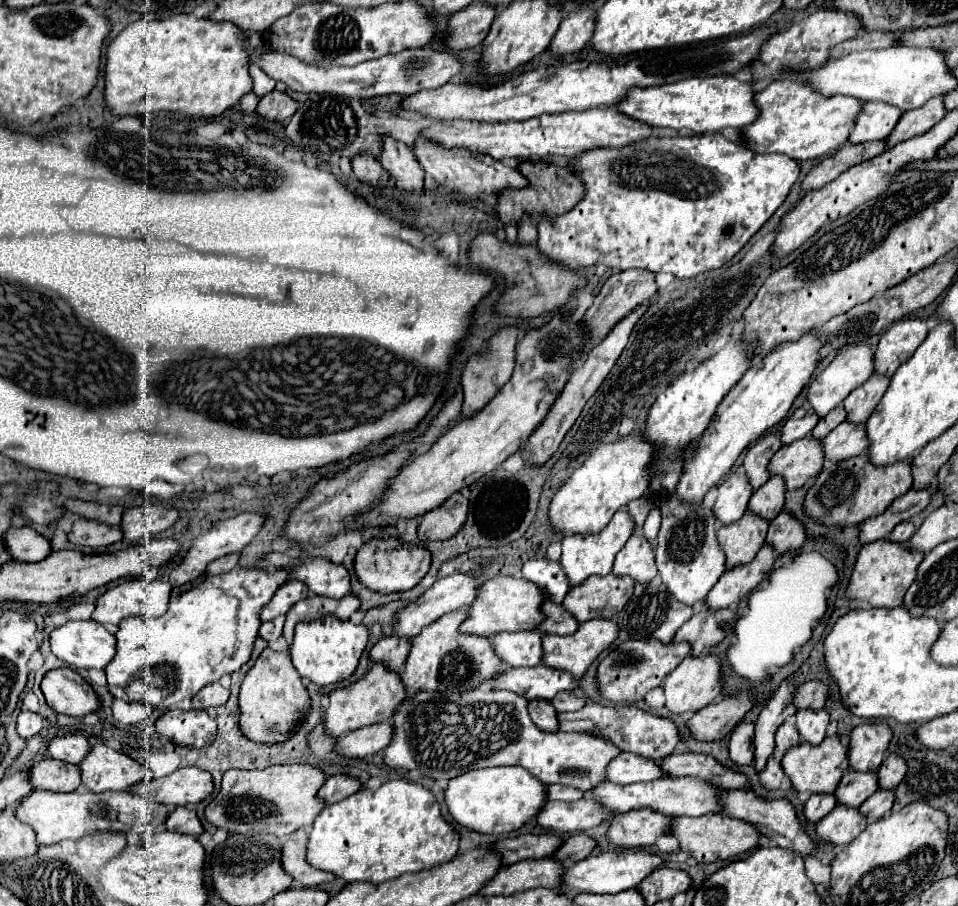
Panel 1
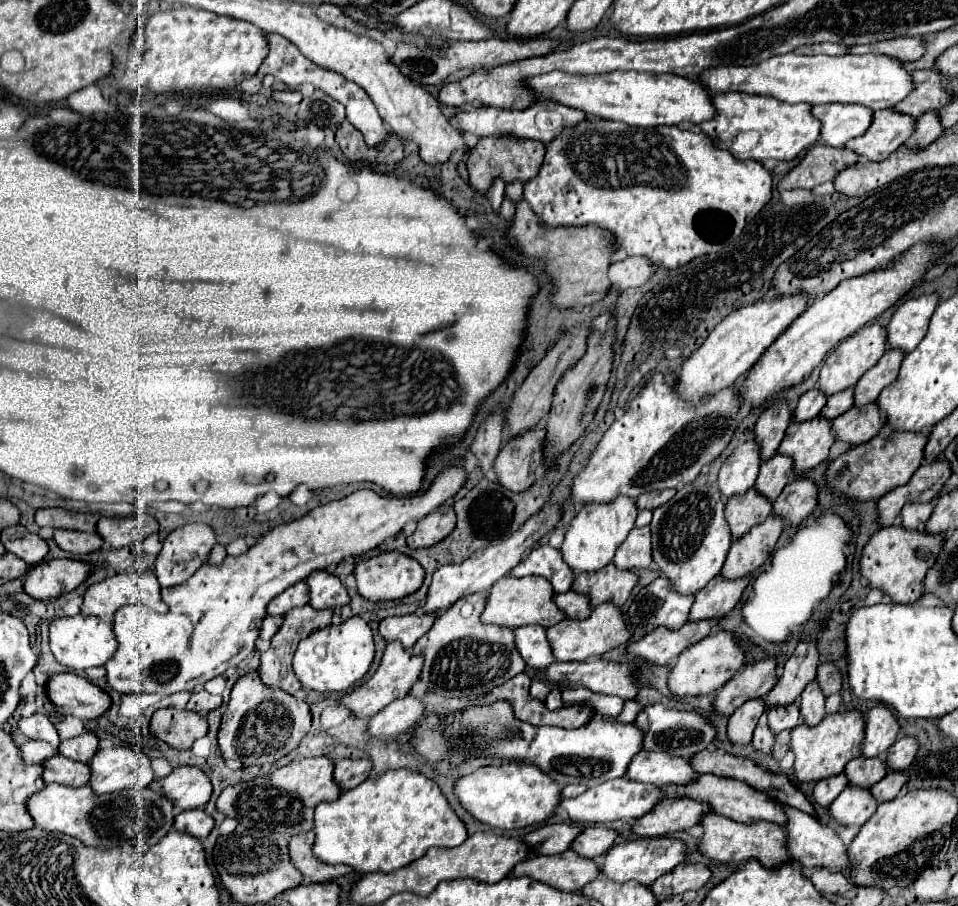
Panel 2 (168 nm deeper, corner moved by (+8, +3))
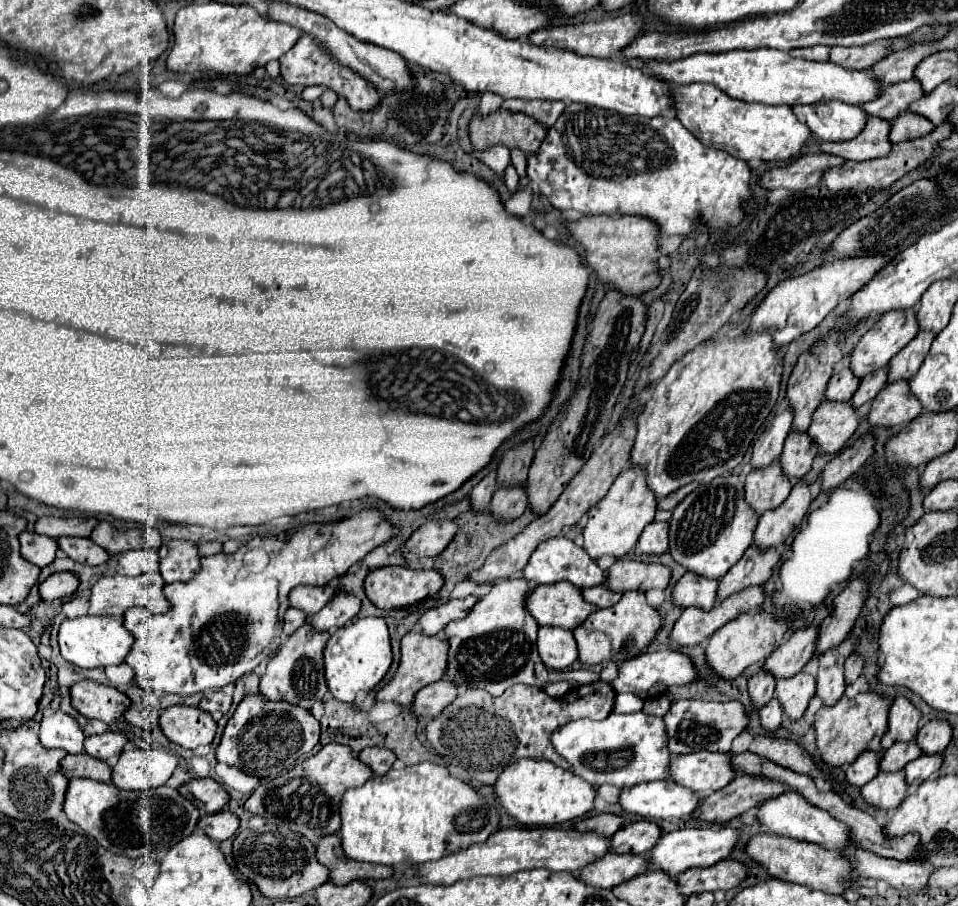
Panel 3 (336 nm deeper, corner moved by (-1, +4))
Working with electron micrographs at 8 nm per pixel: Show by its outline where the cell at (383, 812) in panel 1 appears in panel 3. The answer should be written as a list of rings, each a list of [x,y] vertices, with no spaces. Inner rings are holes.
[[[417,763],[403,767],[401,771],[391,769],[381,777],[371,777],[363,787],[349,789],[339,805],[341,815],[341,847],[347,859],[367,861],[379,865],[399,865],[399,863],[425,863],[437,861],[443,853],[453,853],[469,847],[471,843],[483,843],[497,829],[499,815],[491,801],[481,799],[471,785],[457,777],[451,777],[447,767],[435,763]]]

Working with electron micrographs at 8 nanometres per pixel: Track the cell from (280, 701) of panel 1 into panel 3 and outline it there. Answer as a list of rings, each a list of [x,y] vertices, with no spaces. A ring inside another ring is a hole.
[[[249,693],[237,705],[233,717],[227,721],[221,743],[217,747],[217,761],[235,765],[259,777],[275,777],[293,767],[297,759],[309,753],[319,741],[319,721],[311,711],[293,707],[283,701],[265,701],[261,693]]]

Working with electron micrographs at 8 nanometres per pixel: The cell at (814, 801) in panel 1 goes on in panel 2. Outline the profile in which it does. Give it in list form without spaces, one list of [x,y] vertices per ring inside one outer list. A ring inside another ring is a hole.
[[[842,772],[840,776],[824,778],[824,780],[820,780],[820,782],[814,786],[814,792],[812,792],[814,802],[820,804],[820,806],[830,806],[830,804],[836,800],[836,796],[838,796],[846,786],[848,786],[848,778],[846,778],[844,772]]]

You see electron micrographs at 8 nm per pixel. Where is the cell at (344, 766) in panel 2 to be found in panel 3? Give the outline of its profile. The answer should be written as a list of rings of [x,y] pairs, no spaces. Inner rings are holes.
[[[369,747],[359,753],[359,761],[367,763],[367,767],[371,767],[373,775],[383,775],[395,763],[395,753],[389,749],[383,749],[383,747]]]

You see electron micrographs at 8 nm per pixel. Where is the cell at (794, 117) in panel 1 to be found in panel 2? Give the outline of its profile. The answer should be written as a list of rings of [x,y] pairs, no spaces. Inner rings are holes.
[[[742,92],[712,94],[712,104],[716,114],[712,120],[702,122],[700,130],[712,138],[716,148],[724,148],[740,160],[794,160],[820,138],[820,124],[808,116],[808,108],[812,108],[808,104],[780,104],[780,100],[764,100],[764,96],[748,96]]]

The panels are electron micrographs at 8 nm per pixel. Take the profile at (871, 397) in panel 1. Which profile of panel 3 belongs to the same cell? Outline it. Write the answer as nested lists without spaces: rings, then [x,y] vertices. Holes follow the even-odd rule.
[[[921,331],[911,343],[907,343],[903,347],[903,351],[897,353],[887,365],[889,367],[889,383],[901,381],[901,379],[909,381],[921,367],[933,339],[935,339],[935,333]]]

